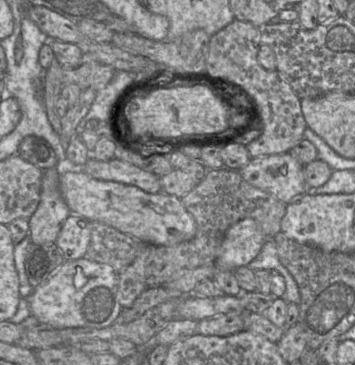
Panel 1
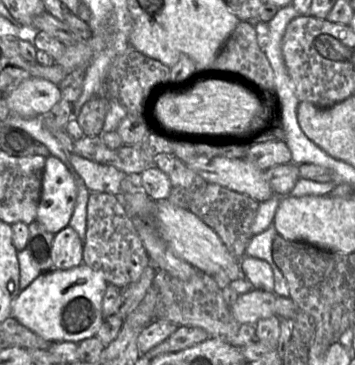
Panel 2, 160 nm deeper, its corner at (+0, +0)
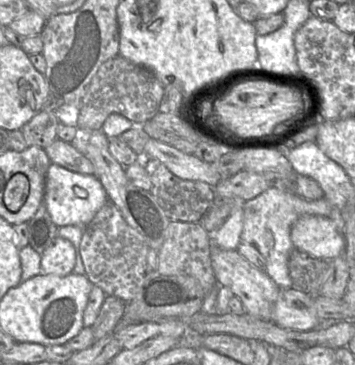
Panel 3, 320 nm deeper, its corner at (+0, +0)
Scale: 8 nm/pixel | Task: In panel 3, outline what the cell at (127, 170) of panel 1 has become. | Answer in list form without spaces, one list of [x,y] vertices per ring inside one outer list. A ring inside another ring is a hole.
[[[56,139],[44,149],[52,163],[72,172],[88,175],[95,174],[92,162],[69,142]]]

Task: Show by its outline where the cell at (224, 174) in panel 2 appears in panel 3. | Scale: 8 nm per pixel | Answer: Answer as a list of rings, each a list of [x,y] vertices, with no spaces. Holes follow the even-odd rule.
[[[155,139],[147,141],[144,152],[148,157],[159,160],[180,179],[205,182],[213,189],[223,179],[210,163]]]

